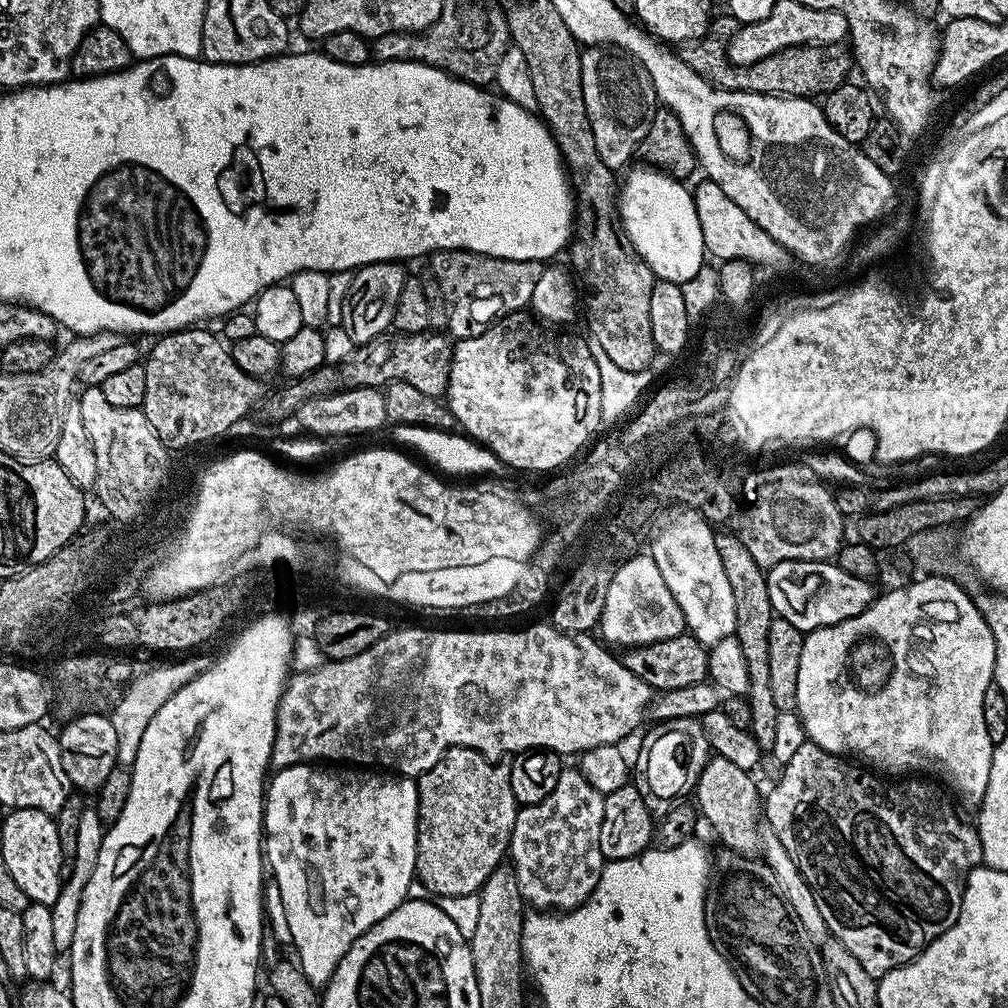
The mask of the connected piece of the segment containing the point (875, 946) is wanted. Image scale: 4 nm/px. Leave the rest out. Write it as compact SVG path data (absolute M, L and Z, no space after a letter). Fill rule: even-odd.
M803 743L793 750L792 757L789 758L788 765L780 776L780 781L766 792L766 799L762 804L762 816L771 832L778 834L778 842L786 846L786 854L794 858L794 866L798 866L802 878L806 878L829 935L839 939L846 950L852 952L867 974L879 980L890 970L901 969L905 964L916 959L930 942L934 942L943 932L950 930L950 926L954 926L954 922L960 916L966 878L973 870L981 867L984 858L980 834L973 825L971 828L970 825L960 821L955 806L934 785L927 784L924 780L904 780L901 784L887 784L886 781L879 780L884 778L877 775L875 771L859 763L849 762L829 752L823 752L817 744Z

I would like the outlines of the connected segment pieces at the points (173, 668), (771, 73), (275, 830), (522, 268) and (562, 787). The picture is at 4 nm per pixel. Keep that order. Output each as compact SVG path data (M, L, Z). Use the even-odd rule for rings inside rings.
M180 658L177 664L164 664L161 668L152 668L135 677L123 689L122 695L110 709L114 734L118 734L117 765L131 766L134 758L138 758L138 745L142 742L142 734L146 734L146 726L150 726L150 718L162 710L162 706L184 684L191 682L198 675L198 667L192 660Z
M731 14L723 15L717 15L711 21L707 34L695 41L687 49L689 52L683 53L684 61L690 66L690 70L697 72L715 88L725 88L735 92L762 92L816 98L821 94L834 91L837 86L849 79L848 67L854 64L854 60L851 60L853 57L843 43L790 48L786 52L776 53L768 60L753 64L750 68L740 68L732 64L728 61L728 47L736 33L738 21Z
M295 764L289 768L279 769L267 781L264 794L264 854L271 879L282 894L282 905L286 910L286 922L290 922L292 935L291 947L296 948L295 959L306 974L308 981L315 986L327 984L334 974L338 962L350 950L350 946L366 930L370 930L386 914L409 899L408 887L414 884L416 875L416 831L418 830L418 790L416 780L401 774L385 774L380 770L357 770L352 766L317 766L311 764Z
M445 248L431 253L431 260L430 275L438 282L450 309L447 331L456 340L482 334L503 316L527 309L532 302L534 286L538 286L538 278L545 270L539 260L498 258L467 252L465 248Z
M563 769L554 790L542 802L519 807L509 844L512 869L527 903L540 910L571 911L588 900L600 881L600 870L606 861L600 849L600 831L605 793L586 780L579 769Z

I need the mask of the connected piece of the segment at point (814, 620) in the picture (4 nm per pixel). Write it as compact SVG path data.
M783 560L766 572L773 613L805 634L816 628L834 626L846 618L862 614L872 605L873 585L862 577L855 577L840 566L827 560Z

